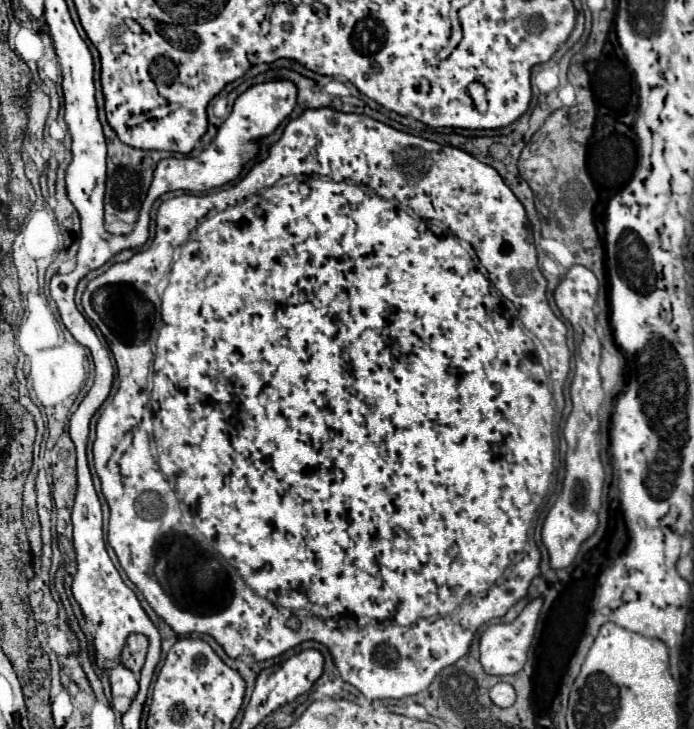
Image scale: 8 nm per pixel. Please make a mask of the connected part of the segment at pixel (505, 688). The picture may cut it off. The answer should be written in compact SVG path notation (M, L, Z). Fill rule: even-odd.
M498 682L496 686L490 688L490 700L500 708L508 708L516 700L516 690L508 682Z

